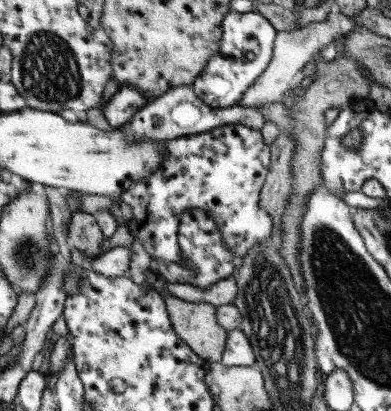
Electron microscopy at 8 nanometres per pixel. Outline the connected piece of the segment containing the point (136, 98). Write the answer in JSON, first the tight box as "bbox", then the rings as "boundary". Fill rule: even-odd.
{"bbox":[102,85,150,128],"boundary":[[[120,85],[107,103],[102,105],[102,115],[110,128],[120,128],[124,123],[130,123],[130,119],[141,107],[146,107],[150,100],[142,98],[140,91],[134,90],[132,85]]]}

